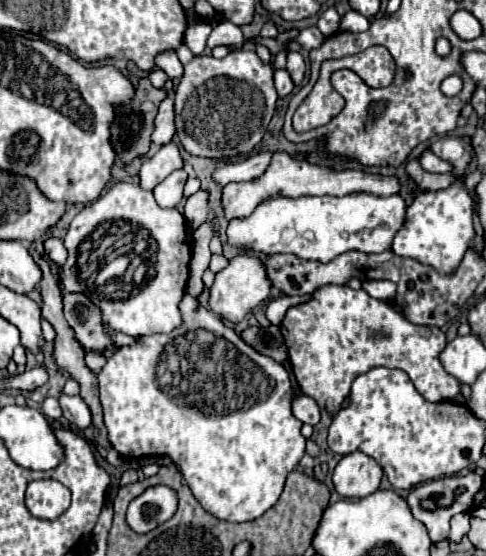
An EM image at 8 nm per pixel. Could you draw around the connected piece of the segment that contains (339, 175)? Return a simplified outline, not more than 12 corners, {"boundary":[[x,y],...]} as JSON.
{"boundary":[[277,152],[249,182],[223,188],[225,218],[273,196],[393,196],[397,176],[329,170]]}

